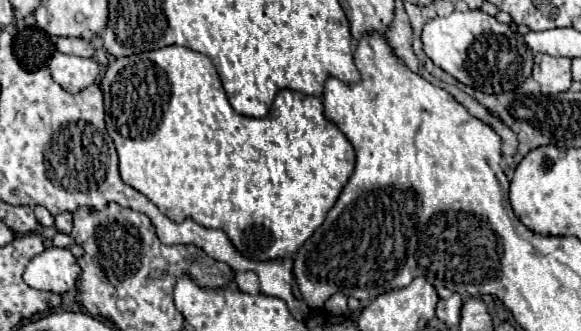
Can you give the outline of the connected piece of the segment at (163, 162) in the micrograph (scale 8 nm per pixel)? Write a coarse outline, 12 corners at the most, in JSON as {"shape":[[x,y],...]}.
{"shape":[[188,47],[106,69],[120,177],[292,257],[356,155],[320,97],[238,115]]}

